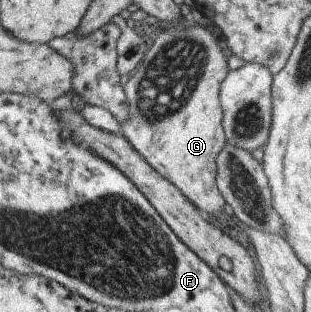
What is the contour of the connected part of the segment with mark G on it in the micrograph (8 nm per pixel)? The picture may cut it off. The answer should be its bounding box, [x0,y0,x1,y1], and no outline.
[120,19,229,219]

